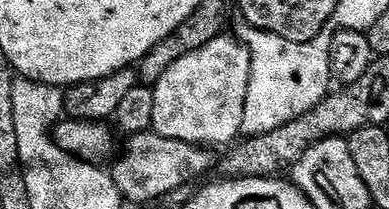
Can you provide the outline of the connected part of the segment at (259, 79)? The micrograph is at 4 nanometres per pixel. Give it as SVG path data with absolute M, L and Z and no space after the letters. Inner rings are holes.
M245 21L239 24L237 38L246 44L250 54L250 80L248 97L244 101L243 136L272 133L272 129L280 129L280 125L296 121L296 117L308 113L308 109L326 98L332 87L327 38L293 43L284 37L276 37L272 33L251 27Z

